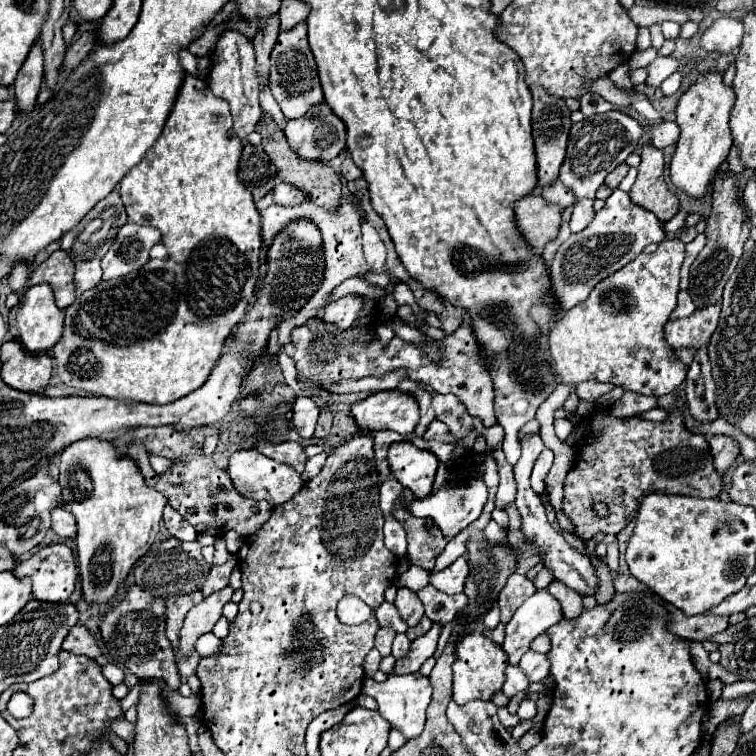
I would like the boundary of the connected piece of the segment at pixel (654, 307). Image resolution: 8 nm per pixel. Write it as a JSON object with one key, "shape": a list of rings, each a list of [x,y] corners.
{"shape":[[[678,238],[664,240],[654,254],[640,254],[622,270],[604,278],[588,300],[564,312],[548,334],[550,356],[556,364],[556,374],[560,374],[562,382],[580,384],[586,380],[608,382],[614,386],[622,386],[624,390],[638,392],[644,396],[664,396],[676,390],[688,372],[688,366],[678,360],[670,344],[664,340],[664,324],[668,322],[672,310],[676,308],[676,294],[680,290],[680,266],[684,260],[684,244]]]}

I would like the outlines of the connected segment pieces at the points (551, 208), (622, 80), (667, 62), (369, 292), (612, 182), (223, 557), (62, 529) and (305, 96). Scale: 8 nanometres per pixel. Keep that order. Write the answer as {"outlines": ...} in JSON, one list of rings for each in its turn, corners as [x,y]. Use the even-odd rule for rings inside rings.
{"outlines":[[[[528,196],[516,202],[516,220],[528,244],[542,252],[548,242],[558,236],[564,208],[544,200],[542,196]]],[[[620,64],[618,68],[614,68],[608,78],[610,78],[618,88],[622,88],[622,90],[628,90],[628,88],[632,86],[630,76],[628,76],[628,64]]],[[[658,56],[648,66],[648,80],[646,80],[646,84],[658,88],[670,74],[678,72],[678,68],[680,68],[680,64],[678,64],[676,58],[672,58],[672,56],[666,56],[666,58],[664,56]]],[[[354,276],[354,278],[348,278],[346,282],[342,282],[342,284],[340,284],[340,286],[338,286],[338,288],[336,288],[328,298],[332,298],[332,302],[334,302],[334,300],[338,300],[338,298],[350,294],[350,292],[366,294],[366,296],[376,298],[376,300],[384,298],[384,290],[380,290],[380,288],[376,288],[376,286],[368,284],[368,282],[364,282],[360,276]]],[[[620,164],[620,166],[618,166],[618,168],[616,168],[608,178],[606,178],[606,182],[604,182],[604,184],[606,184],[606,186],[610,186],[612,190],[616,190],[616,188],[618,188],[618,184],[622,182],[622,178],[624,178],[626,174],[628,174],[628,166],[626,166],[626,164]]],[[[216,538],[216,542],[214,542],[214,564],[224,564],[224,562],[228,562],[228,558],[230,558],[230,552],[226,550],[224,540]]],[[[56,508],[52,512],[52,530],[64,538],[76,536],[76,520],[74,520],[72,512],[64,510],[64,508]]],[[[306,22],[296,24],[292,30],[282,30],[278,36],[278,42],[270,54],[270,90],[286,118],[300,118],[304,116],[312,106],[324,102],[324,94],[318,82],[316,62],[308,46],[306,38]]]]}

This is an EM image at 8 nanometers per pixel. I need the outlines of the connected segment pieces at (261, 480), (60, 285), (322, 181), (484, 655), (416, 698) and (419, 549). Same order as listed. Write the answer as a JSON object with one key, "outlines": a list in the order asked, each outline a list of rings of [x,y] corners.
{"outlines":[[[[256,448],[252,450],[238,450],[230,456],[228,460],[228,468],[226,468],[228,476],[232,478],[234,488],[252,500],[266,500],[272,506],[280,506],[288,500],[292,500],[292,496],[296,492],[300,492],[300,488],[304,486],[304,480],[300,478],[300,474],[296,470],[292,470],[292,466],[276,462],[268,456],[264,456],[262,452],[258,452]]],[[[56,250],[48,260],[36,266],[28,284],[50,284],[56,296],[56,306],[62,310],[78,298],[78,290],[74,286],[74,262],[64,250]]],[[[262,114],[260,122],[256,124],[256,132],[262,134],[262,148],[266,150],[266,154],[270,156],[272,164],[278,168],[278,178],[284,182],[290,182],[294,186],[298,186],[304,192],[310,192],[310,200],[318,206],[324,206],[328,210],[334,210],[340,202],[340,190],[342,190],[342,182],[338,178],[338,174],[324,162],[316,162],[316,160],[304,160],[300,158],[292,148],[288,148],[286,136],[282,132],[282,128],[270,118],[270,114]]],[[[470,632],[460,638],[456,644],[456,658],[458,662],[454,664],[454,702],[456,704],[466,704],[472,700],[492,700],[496,692],[502,690],[502,684],[506,680],[504,670],[508,666],[508,656],[490,638],[482,636],[480,632]]],[[[420,672],[406,674],[406,676],[390,676],[382,684],[374,682],[372,678],[366,678],[364,686],[362,686],[362,694],[368,694],[368,696],[376,698],[376,702],[380,706],[378,708],[380,716],[384,716],[406,738],[416,738],[424,730],[426,708],[428,708],[430,698],[432,698],[432,684],[430,684],[428,676],[422,676]]],[[[402,506],[392,508],[392,516],[404,526],[408,538],[408,558],[410,564],[422,566],[424,570],[432,570],[438,554],[446,546],[446,538],[438,530],[438,526],[428,528],[422,518],[414,518]]]]}

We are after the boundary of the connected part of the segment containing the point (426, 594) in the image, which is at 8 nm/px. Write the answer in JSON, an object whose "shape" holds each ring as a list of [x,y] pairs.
{"shape":[[[424,586],[420,592],[418,592],[418,598],[422,600],[424,608],[426,608],[426,616],[436,622],[436,624],[448,624],[454,620],[456,612],[464,608],[464,602],[466,600],[466,594],[454,594],[454,596],[448,596],[440,590],[436,590],[434,586]]]}

